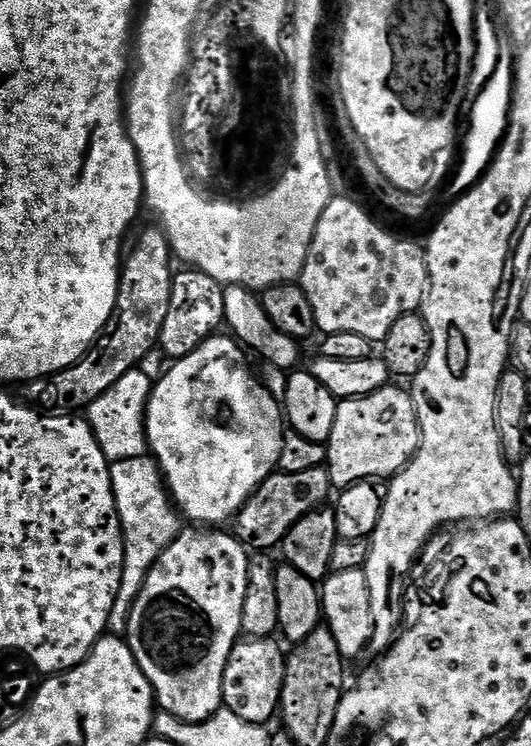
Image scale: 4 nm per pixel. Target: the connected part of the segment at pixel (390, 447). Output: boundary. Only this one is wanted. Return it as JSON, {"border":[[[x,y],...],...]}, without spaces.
{"border":[[[389,386],[369,396],[339,401],[326,447],[326,467],[333,489],[343,490],[363,480],[384,482],[397,476],[420,449],[420,423],[411,391]]]}

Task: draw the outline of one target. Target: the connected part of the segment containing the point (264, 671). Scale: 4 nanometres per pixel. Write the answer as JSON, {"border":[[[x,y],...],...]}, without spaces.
{"border":[[[244,638],[232,648],[230,658],[226,662],[226,670],[222,674],[223,707],[228,708],[238,718],[246,718],[246,722],[267,725],[271,716],[275,717],[280,711],[282,686],[286,674],[286,652],[280,649],[276,638]]]}

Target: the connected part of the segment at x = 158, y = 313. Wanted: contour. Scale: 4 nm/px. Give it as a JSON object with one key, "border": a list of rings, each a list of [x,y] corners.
{"border":[[[159,226],[148,228],[136,240],[136,245],[127,253],[120,270],[120,285],[118,286],[118,298],[116,299],[116,310],[106,327],[100,331],[100,336],[92,343],[92,347],[74,366],[56,373],[51,377],[50,383],[47,379],[33,380],[27,385],[23,399],[32,406],[44,406],[49,400],[57,404],[60,410],[84,410],[88,405],[95,402],[102,394],[105,394],[127,371],[139,368],[144,364],[148,351],[155,349],[160,343],[162,334],[162,322],[166,322],[166,313],[170,311],[170,290],[172,289],[172,277],[174,275],[174,257],[172,247],[168,245],[168,239],[164,229]]]}

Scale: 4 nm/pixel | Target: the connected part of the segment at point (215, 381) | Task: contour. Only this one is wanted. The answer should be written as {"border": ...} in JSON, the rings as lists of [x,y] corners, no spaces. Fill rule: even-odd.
{"border":[[[214,334],[198,350],[191,352],[186,358],[175,361],[171,365],[172,369],[164,377],[155,381],[151,396],[147,404],[147,447],[151,455],[160,466],[160,471],[164,477],[165,485],[172,497],[173,504],[182,513],[185,521],[191,522],[196,526],[224,526],[224,524],[233,519],[236,513],[244,507],[244,504],[252,495],[256,493],[256,487],[264,481],[273,472],[277,471],[282,454],[282,438],[286,431],[286,417],[282,411],[281,401],[272,396],[270,390],[248,369],[249,357],[245,349],[231,335]]]}

